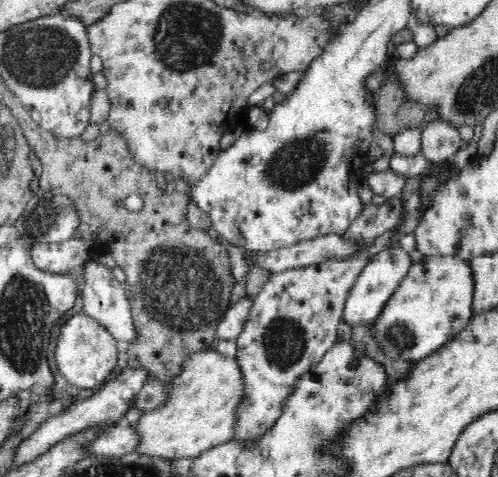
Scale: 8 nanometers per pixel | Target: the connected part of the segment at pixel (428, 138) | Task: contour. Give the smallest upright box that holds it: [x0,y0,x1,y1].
[421,118,464,163]

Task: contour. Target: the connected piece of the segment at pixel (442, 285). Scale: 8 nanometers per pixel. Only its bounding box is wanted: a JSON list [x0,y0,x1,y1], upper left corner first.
[375,256,474,364]

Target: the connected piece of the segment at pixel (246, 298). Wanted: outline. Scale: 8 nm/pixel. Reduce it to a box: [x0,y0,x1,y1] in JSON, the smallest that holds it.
[216,294,254,340]

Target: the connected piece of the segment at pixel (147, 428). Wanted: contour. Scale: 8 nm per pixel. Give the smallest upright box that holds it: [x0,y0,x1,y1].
[133,349,248,460]

